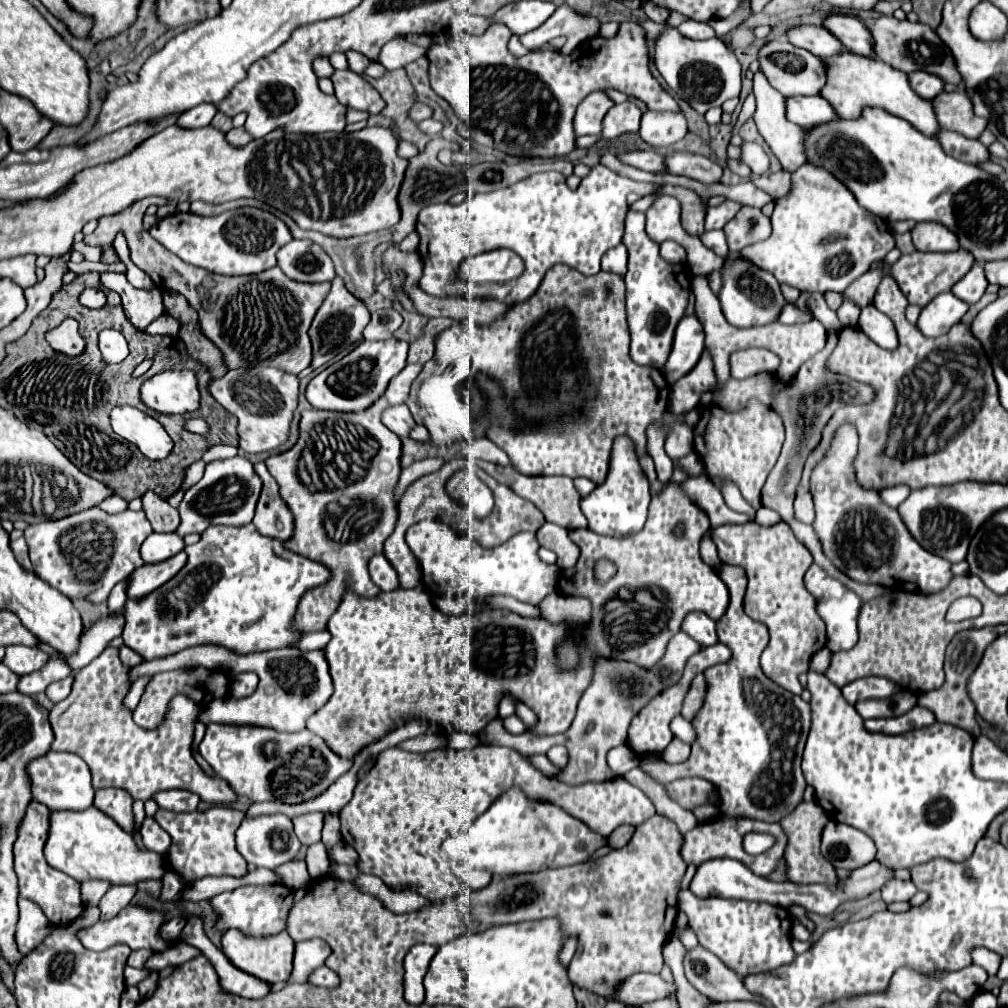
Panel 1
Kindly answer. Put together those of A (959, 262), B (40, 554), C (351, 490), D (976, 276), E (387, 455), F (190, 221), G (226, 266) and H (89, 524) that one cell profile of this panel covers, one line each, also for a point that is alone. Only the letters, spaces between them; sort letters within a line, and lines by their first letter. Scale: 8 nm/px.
A
B H
C E
D
F G

